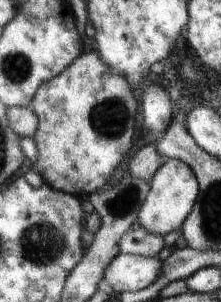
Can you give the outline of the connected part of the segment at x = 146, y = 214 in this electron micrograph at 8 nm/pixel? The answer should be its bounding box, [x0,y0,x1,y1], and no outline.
[137,158,199,237]

